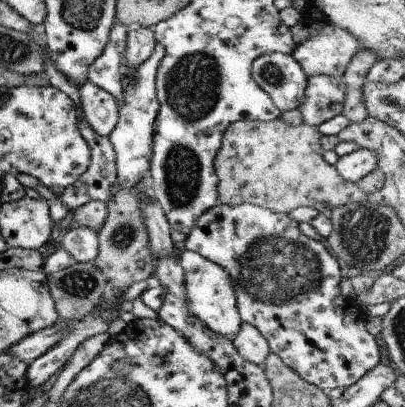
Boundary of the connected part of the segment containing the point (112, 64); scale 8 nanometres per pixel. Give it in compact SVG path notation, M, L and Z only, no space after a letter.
M115 23L111 29L109 42L100 57L89 65L87 71L88 82L101 87L110 95L113 95L115 103L121 107L123 103L123 62L125 49L127 48L127 33L131 27L123 23Z

